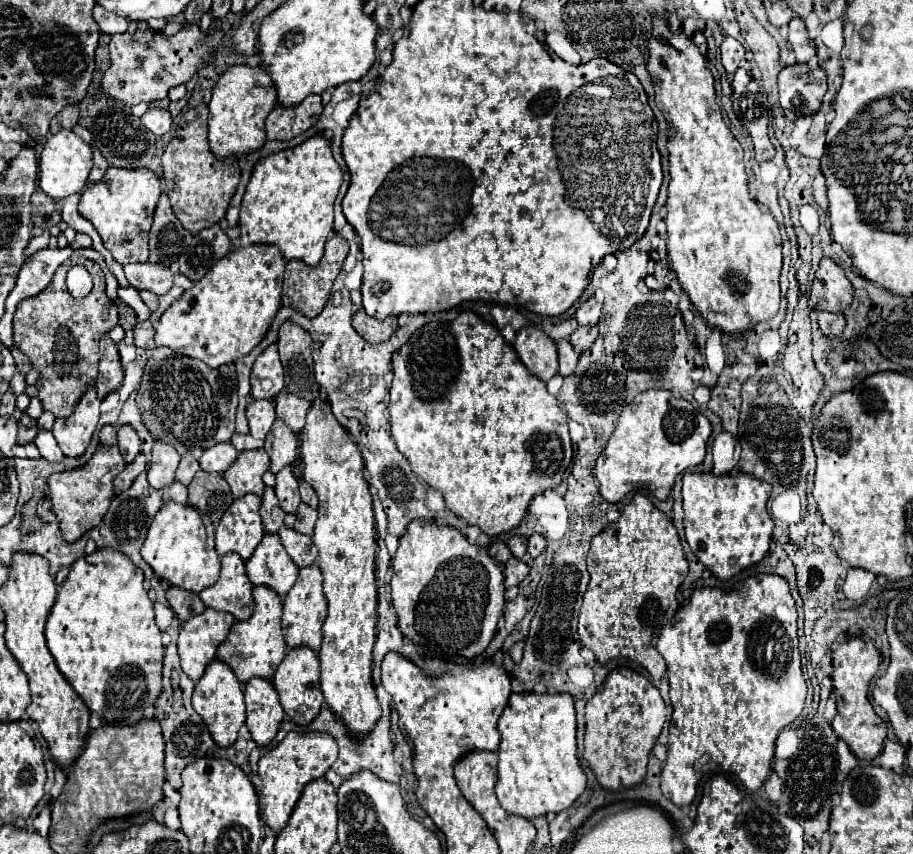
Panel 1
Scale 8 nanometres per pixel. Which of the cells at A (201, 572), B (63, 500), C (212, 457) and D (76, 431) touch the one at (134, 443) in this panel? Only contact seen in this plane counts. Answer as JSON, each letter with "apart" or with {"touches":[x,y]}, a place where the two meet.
{"A":"apart","B":{"touches":[120,454]},"C":"apart","D":"apart"}

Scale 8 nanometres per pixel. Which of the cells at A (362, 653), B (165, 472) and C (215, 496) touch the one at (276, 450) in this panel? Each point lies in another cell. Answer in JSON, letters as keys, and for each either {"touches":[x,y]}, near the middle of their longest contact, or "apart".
{"A":{"touches":[299,447]},"B":"apart","C":"apart"}

